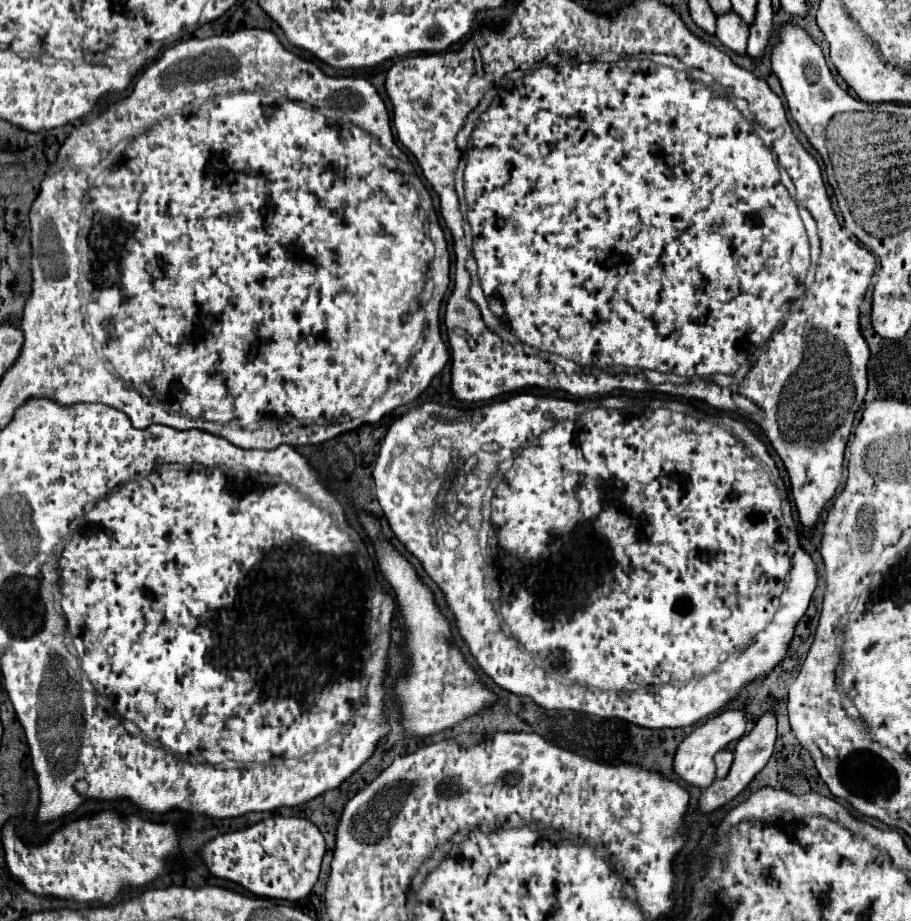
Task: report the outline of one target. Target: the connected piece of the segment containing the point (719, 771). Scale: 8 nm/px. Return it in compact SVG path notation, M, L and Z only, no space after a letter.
M720 750L714 756L714 762L716 762L716 778L724 778L730 772L730 766L732 766L732 752Z

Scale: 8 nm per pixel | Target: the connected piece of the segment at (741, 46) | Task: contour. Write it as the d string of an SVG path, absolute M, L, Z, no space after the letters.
M728 12L726 16L718 18L718 30L716 36L718 40L734 50L736 54L746 54L746 42L748 42L748 28L746 24L742 24L742 20L738 20L736 12Z

